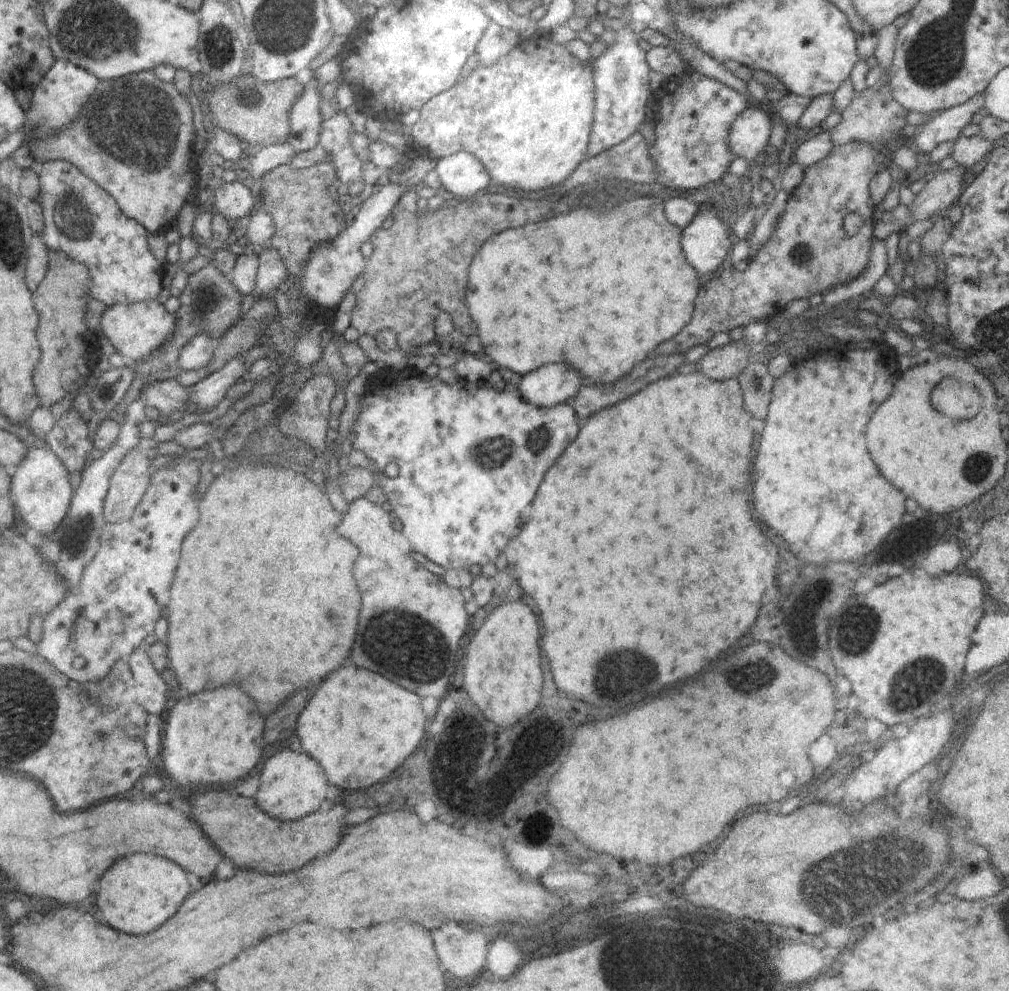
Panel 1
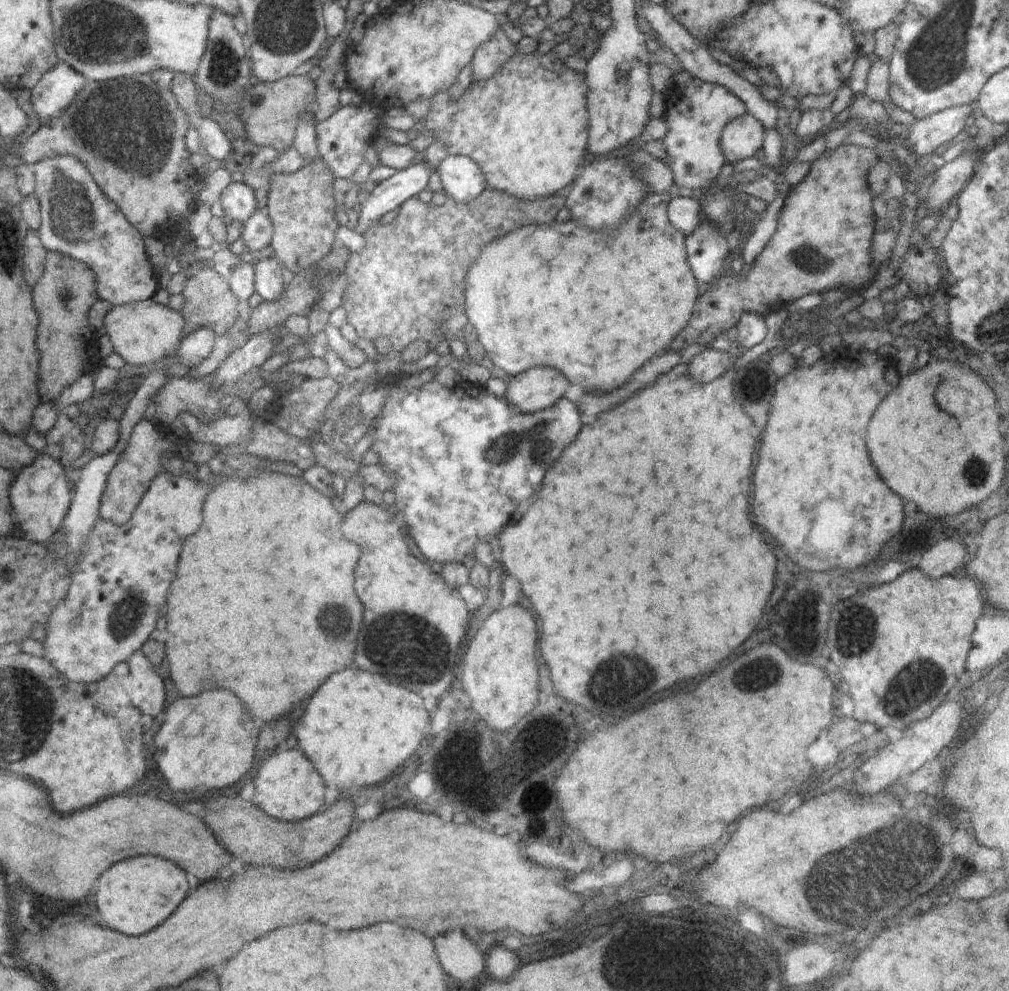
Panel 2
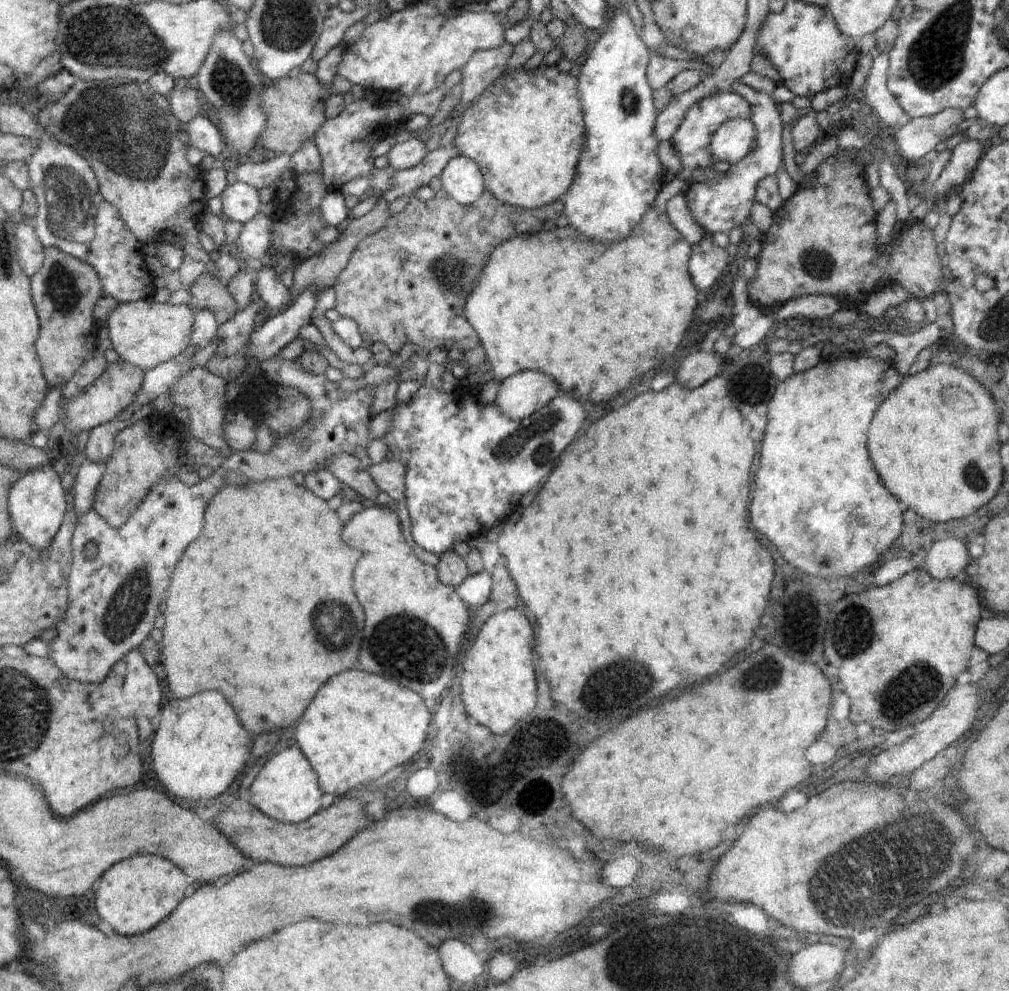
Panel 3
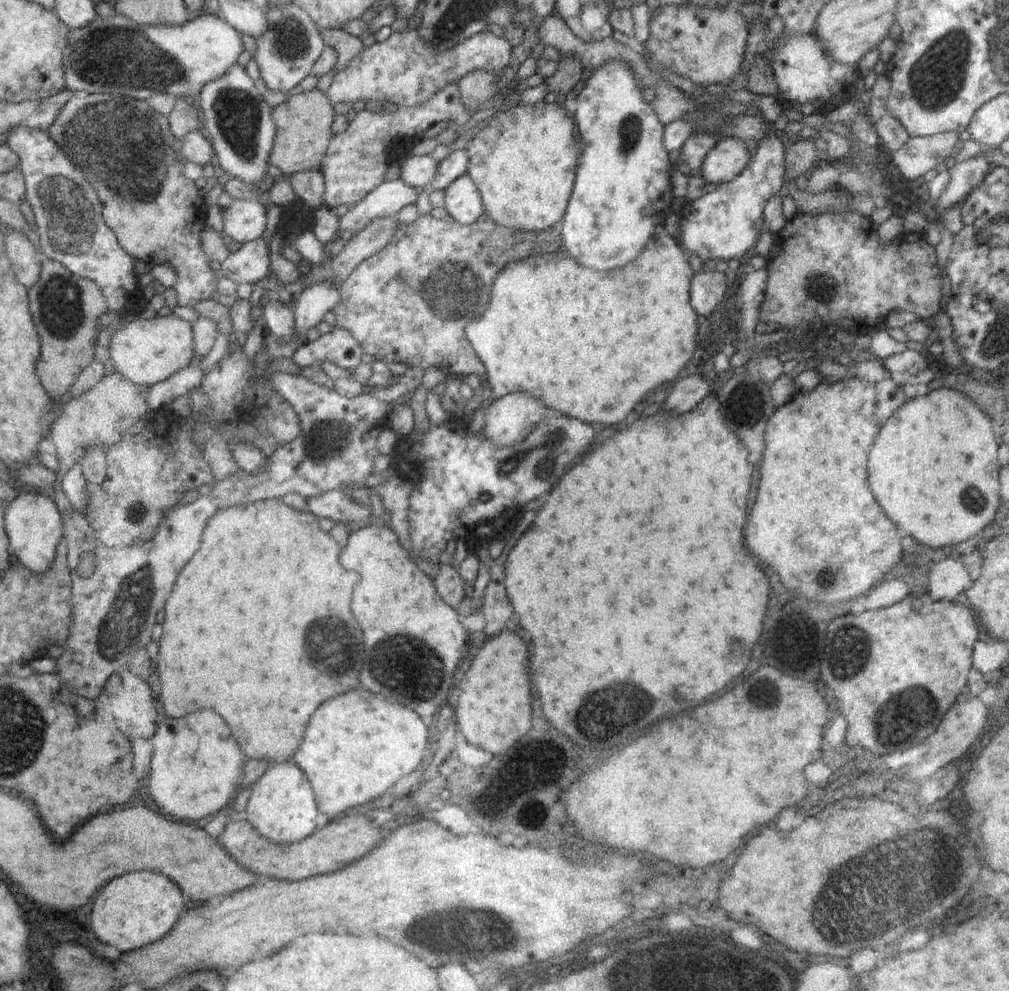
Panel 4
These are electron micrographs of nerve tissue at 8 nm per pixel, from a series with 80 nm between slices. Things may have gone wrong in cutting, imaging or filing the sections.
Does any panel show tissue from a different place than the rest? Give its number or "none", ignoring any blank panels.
none

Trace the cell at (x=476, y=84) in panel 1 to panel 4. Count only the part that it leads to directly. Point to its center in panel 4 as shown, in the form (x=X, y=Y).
(x=526, y=162)

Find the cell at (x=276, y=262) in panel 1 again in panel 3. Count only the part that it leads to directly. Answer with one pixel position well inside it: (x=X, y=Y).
(x=275, y=295)

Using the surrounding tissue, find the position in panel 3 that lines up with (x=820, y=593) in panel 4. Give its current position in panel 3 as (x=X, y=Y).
(x=822, y=573)

